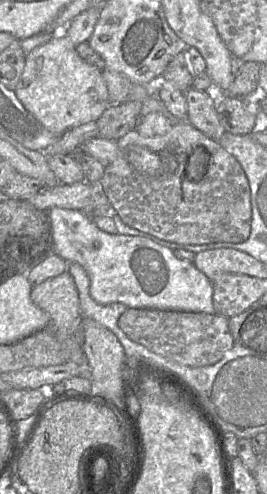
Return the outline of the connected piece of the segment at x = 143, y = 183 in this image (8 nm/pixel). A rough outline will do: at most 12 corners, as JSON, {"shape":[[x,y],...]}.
{"shape":[[188,121],[131,130],[100,185],[179,244],[251,231],[239,162]]}

